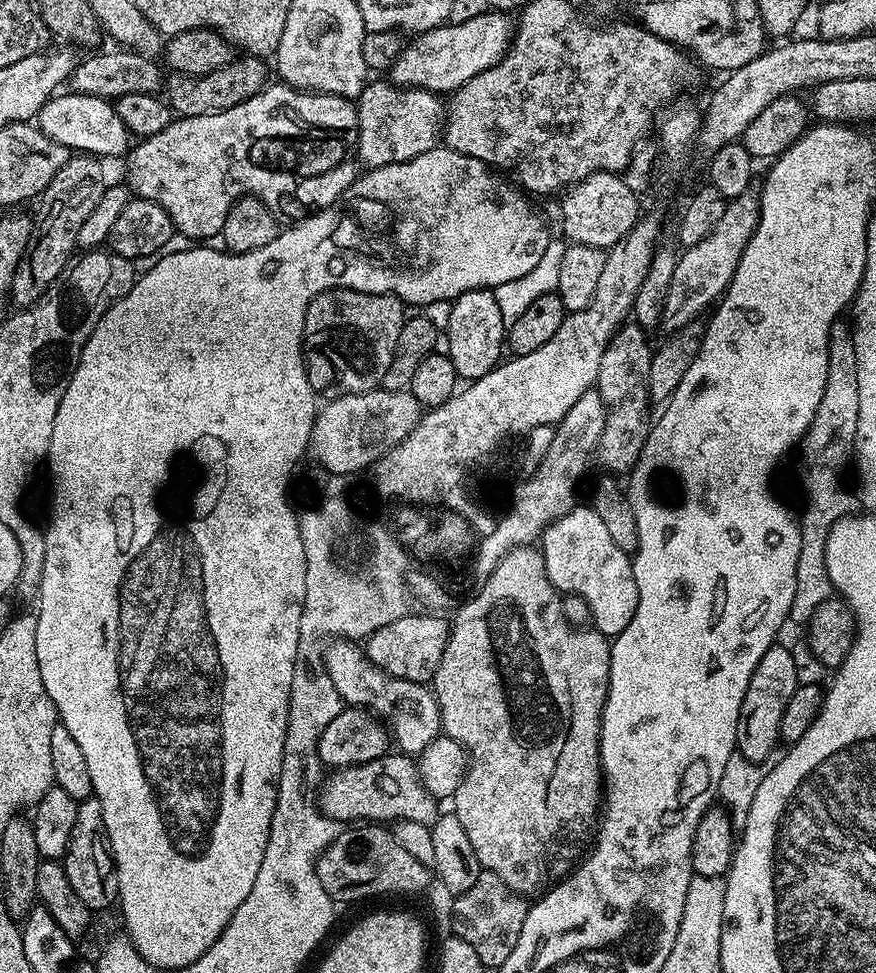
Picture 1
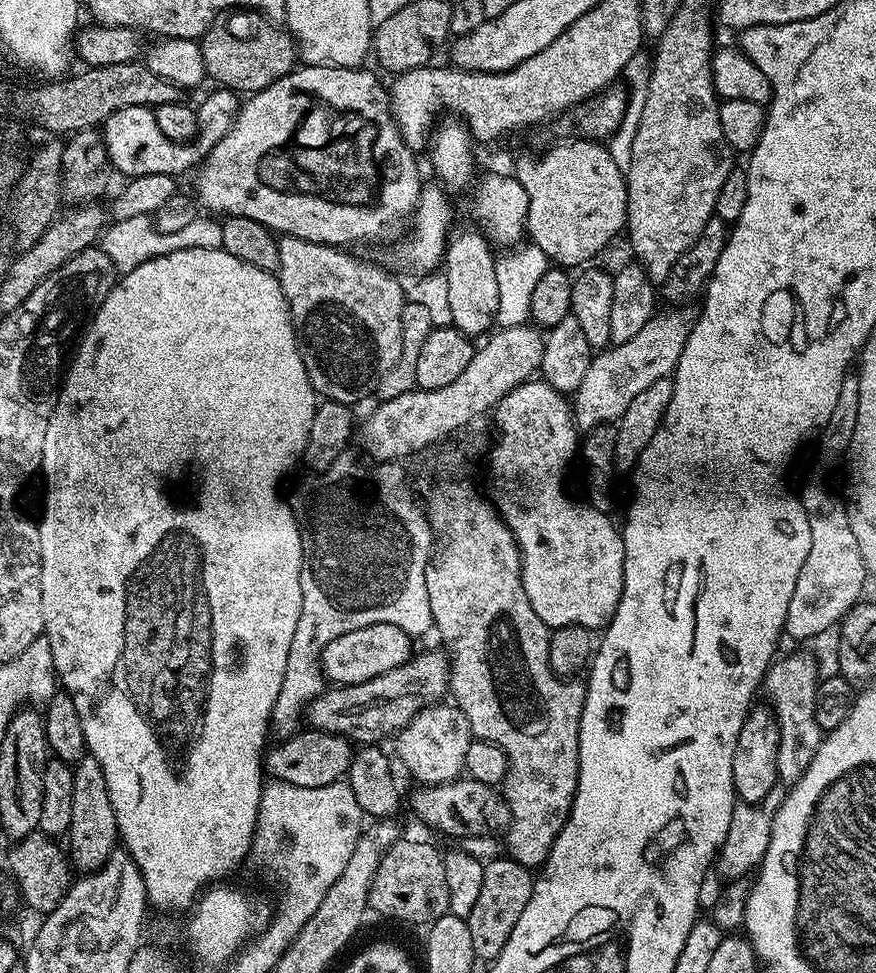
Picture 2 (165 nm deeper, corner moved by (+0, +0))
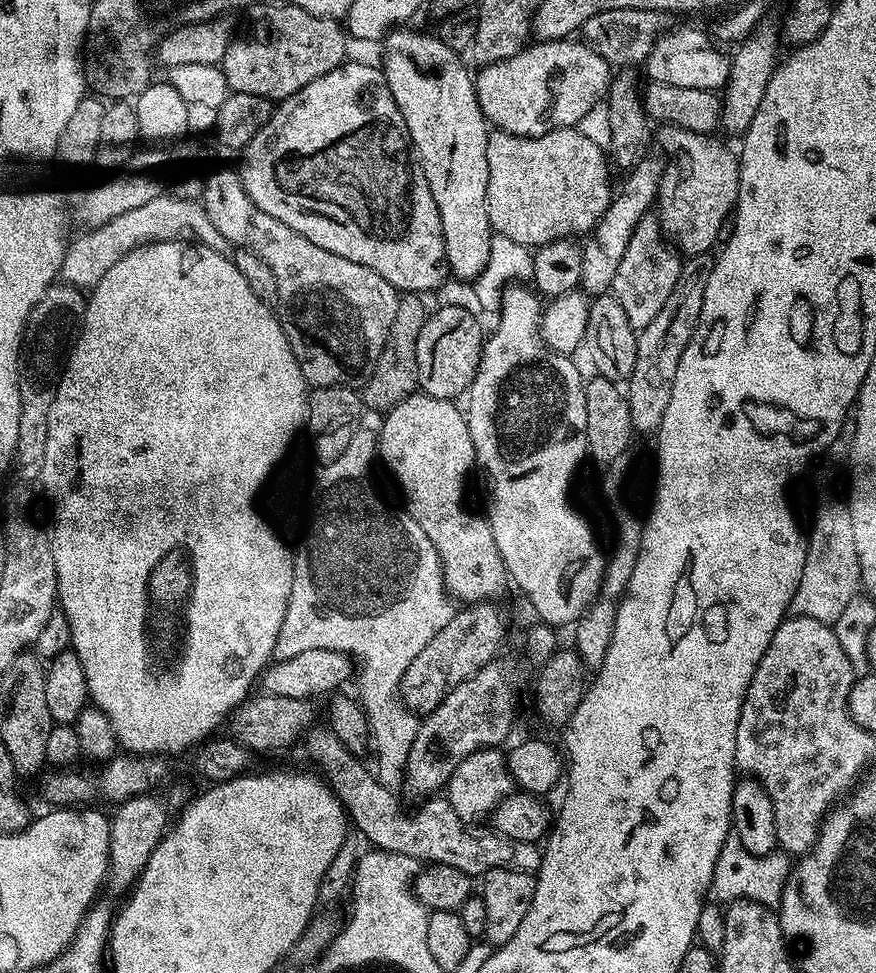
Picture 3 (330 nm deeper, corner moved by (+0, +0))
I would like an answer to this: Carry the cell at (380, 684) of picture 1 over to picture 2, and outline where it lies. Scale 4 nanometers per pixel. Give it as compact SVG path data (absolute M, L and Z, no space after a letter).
M431 703L395 733L395 759L400 759L405 770L414 779L420 780L416 782L421 785L449 784L464 772L464 755L473 738L470 722L466 722L466 714L462 714L455 703Z

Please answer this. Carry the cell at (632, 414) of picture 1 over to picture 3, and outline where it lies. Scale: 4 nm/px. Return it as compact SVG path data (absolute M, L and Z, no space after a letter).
M652 214L644 216L630 237L626 254L618 265L618 274L614 274L610 289L622 310L626 310L626 318L630 318L632 328L644 329L661 313L667 298L674 291L675 283L678 282L681 263L681 253L666 239L659 219Z

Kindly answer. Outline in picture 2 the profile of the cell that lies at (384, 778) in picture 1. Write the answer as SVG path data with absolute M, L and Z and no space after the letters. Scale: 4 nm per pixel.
M457 778L449 784L417 787L412 796L412 808L432 828L448 836L481 837L488 828L501 827L506 816L506 805L491 784L483 784L471 778Z

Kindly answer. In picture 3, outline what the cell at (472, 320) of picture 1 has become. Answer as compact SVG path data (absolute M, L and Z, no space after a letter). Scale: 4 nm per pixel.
M400 26L388 33L382 41L384 64L382 71L390 86L390 94L402 114L412 139L420 169L424 172L442 218L444 258L446 268L460 280L475 282L490 262L490 242L494 235L490 214L486 210L486 186L490 170L486 166L486 142L490 125L478 106L473 73L464 69L461 53L455 52L440 40L439 35L411 32L411 27Z

